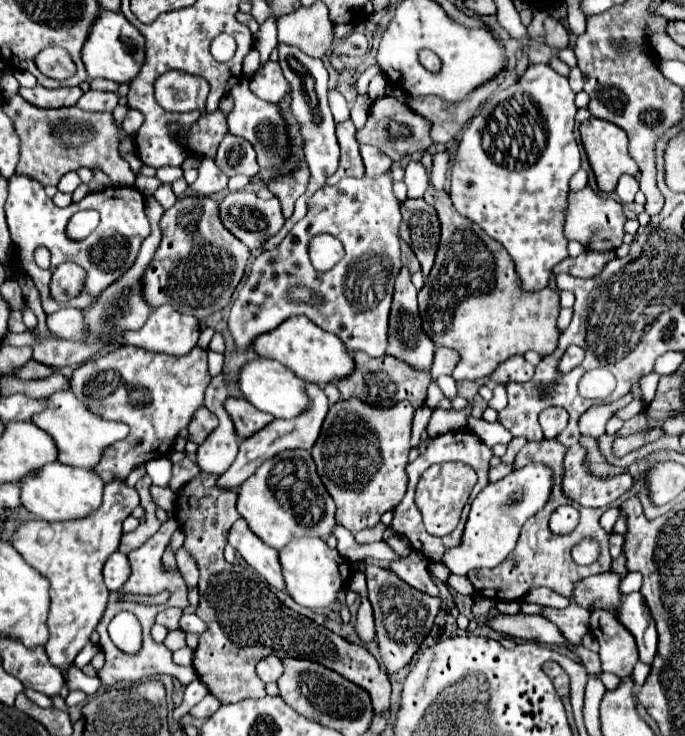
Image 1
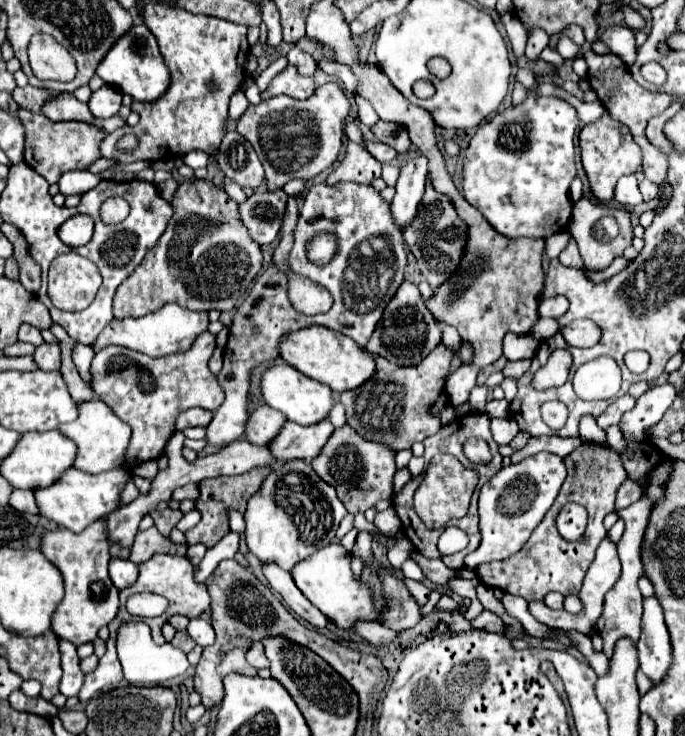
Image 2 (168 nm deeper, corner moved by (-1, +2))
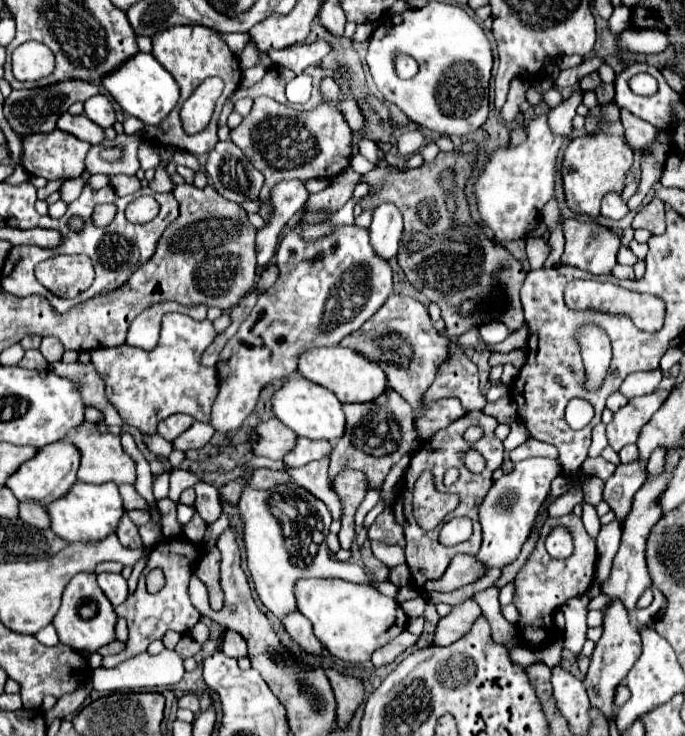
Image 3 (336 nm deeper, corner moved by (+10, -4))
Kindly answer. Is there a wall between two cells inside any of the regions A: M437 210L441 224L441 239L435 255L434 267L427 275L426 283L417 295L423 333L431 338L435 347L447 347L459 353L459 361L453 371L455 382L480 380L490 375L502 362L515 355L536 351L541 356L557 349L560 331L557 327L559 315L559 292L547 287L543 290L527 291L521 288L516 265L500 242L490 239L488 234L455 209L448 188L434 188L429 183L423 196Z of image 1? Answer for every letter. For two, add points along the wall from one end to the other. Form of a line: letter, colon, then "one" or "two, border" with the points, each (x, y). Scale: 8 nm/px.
A: one

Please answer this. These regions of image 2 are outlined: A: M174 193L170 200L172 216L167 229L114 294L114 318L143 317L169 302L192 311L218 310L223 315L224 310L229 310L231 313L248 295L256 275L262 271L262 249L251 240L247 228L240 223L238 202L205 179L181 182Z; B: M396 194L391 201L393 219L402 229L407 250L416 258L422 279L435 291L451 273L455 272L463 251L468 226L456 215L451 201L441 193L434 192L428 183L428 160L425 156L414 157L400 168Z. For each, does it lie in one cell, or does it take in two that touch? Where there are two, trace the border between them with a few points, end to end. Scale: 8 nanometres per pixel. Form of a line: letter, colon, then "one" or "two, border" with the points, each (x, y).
A: one
B: two, border (427, 182), (415, 214), (403, 229)

